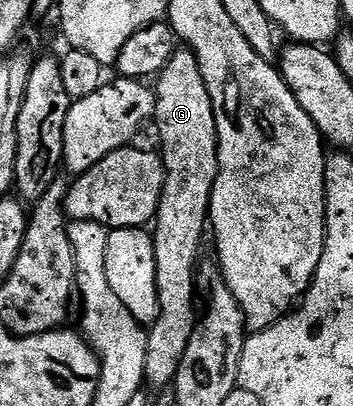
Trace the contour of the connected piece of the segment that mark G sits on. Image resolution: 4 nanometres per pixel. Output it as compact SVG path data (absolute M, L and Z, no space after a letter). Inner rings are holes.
M183 46L175 51L159 71L153 91L153 128L159 131L158 147L167 173L151 232L153 258L157 262L159 314L154 317L152 324L155 325L150 325L147 334L145 374L150 387L152 384L155 388L170 389L197 323L195 288L197 265L201 260L199 247L203 244L203 231L206 233L209 228L211 195L219 173L219 143L213 98L209 98L209 90L205 90L205 78L201 78L197 58L190 48Z

